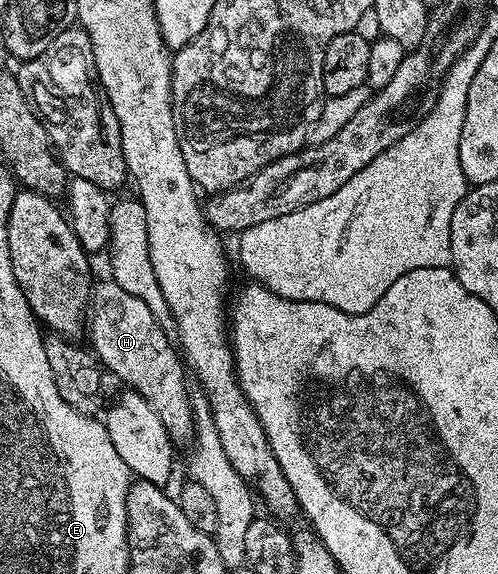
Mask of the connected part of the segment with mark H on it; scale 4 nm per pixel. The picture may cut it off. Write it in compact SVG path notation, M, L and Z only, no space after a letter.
M105 278L102 284L101 281L94 283L91 315L87 320L87 337L92 351L108 371L110 368L125 383L126 389L138 392L153 407L170 438L181 442L194 435L195 408L189 405L186 365L171 336L169 341L168 334L161 328L164 328L162 321L151 314L147 302L135 298L135 294L127 294L127 290L112 278Z

